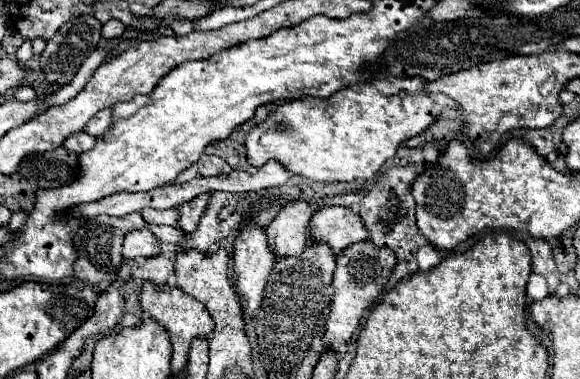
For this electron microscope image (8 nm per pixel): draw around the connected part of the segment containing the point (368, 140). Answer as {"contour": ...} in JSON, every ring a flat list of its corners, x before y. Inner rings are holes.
{"contour":[[386,77,386,79,372,79,366,83,356,83,346,89,336,91,328,101,316,99,300,99,288,101,284,105,274,107,266,121,256,125,246,137,246,159,254,167,262,167,266,161,278,161,286,171,294,175,308,177,312,181,356,181,356,179,370,179,378,173,378,169,396,155,396,149,410,137,422,133,430,127,436,115,444,107,456,107,448,95,442,93,424,93,426,81,420,77]]}

